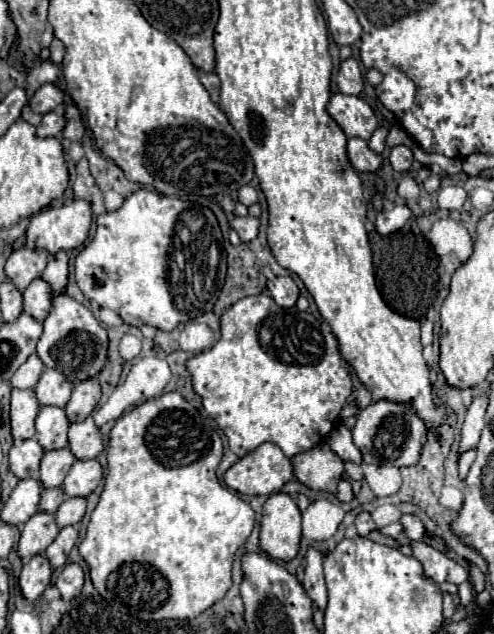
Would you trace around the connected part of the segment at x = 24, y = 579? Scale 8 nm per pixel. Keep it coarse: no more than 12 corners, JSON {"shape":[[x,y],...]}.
{"shape":[[45,555],[31,557],[19,575],[23,595],[39,599],[51,583]]}

